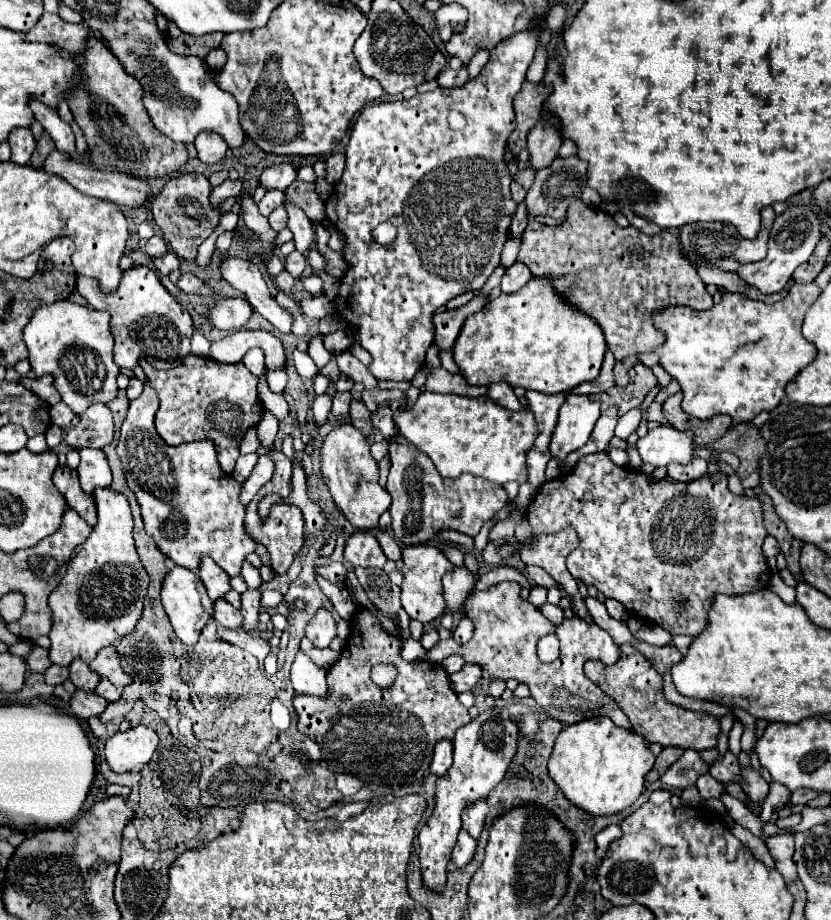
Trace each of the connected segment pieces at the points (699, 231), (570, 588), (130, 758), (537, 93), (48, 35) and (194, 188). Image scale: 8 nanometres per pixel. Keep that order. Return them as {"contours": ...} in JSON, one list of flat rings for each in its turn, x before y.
{"contours":[[[764,207,762,209,762,229,756,239,742,237,734,225,730,223,688,223,680,229,680,245,684,251,684,257,694,265,714,265,724,271,736,271,740,265,762,261,762,257,768,253,768,235,774,223,774,209]],[[564,529,560,533,544,537,532,537,532,545,522,545,520,557,526,565,538,565,546,569,552,579,564,589,564,593,568,593,574,613,592,623,584,599,578,591,576,579,566,569,566,557,572,549,576,549,576,533,572,533,572,529]],[[136,725,106,741,106,761,114,773,138,771,150,761,156,745,158,735,146,725]],[[524,83,522,91,514,97,514,113,516,113,516,137,508,139,508,149,518,155,526,147,526,135,528,131,540,121,542,115,542,103,550,95,550,91,538,83]],[[44,11,40,21,24,35,24,41,34,43,58,43,68,53,78,53,86,45,88,27,78,23,66,23,56,13]],[[182,173,178,177,172,177,152,203,154,221,164,231,164,239,180,259,194,259,200,243,218,227,220,213,212,213,212,205,208,205,210,191,212,185,204,175]]]}

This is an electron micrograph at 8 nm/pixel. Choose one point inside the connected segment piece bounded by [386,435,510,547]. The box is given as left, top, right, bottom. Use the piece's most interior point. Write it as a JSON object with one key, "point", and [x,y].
{"point":[423,504]}

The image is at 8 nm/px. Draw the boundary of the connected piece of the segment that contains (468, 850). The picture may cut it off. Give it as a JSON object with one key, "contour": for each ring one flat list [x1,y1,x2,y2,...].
{"contour":[[460,831,458,841,456,841,454,849,452,849,452,863,456,867,468,865,474,859,474,855,476,855,476,845,478,845,476,839,472,839,472,837,468,837,468,833]]}

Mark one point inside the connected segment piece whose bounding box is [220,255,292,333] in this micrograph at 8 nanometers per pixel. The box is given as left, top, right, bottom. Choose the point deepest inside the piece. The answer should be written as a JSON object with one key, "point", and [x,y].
{"point":[241,274]}

